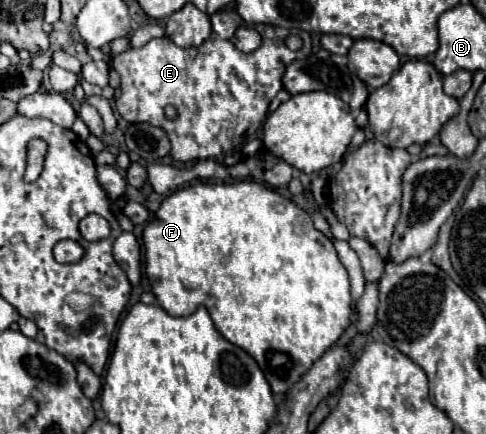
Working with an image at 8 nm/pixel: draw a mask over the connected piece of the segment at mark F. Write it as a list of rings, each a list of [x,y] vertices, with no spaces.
[[[256,181],[198,183],[198,185],[188,185],[184,189],[174,191],[172,195],[168,195],[162,201],[154,219],[148,221],[148,225],[144,229],[144,249],[146,249],[146,263],[148,263],[146,273],[148,273],[148,281],[152,285],[152,293],[156,295],[158,303],[166,309],[166,313],[172,317],[186,317],[186,315],[192,315],[198,305],[204,305],[208,309],[216,329],[220,331],[220,335],[256,359],[256,363],[260,365],[262,373],[266,375],[274,395],[286,393],[290,389],[290,385],[294,385],[294,381],[298,381],[298,377],[302,377],[302,373],[306,373],[306,369],[310,369],[310,365],[318,357],[322,357],[322,353],[326,349],[330,349],[350,325],[350,315],[352,315],[350,281],[348,281],[348,273],[346,273],[344,265],[338,259],[334,243],[324,233],[314,229],[312,217],[302,207],[294,205],[286,197],[278,195],[276,191],[266,189],[264,185],[260,185]]]

